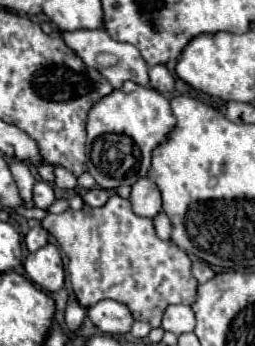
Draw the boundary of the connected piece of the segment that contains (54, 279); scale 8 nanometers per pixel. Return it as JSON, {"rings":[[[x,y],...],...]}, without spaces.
{"rings":[[[48,243],[36,253],[30,253],[24,261],[28,277],[46,291],[58,291],[64,285],[64,267],[62,257],[56,245]]]}

